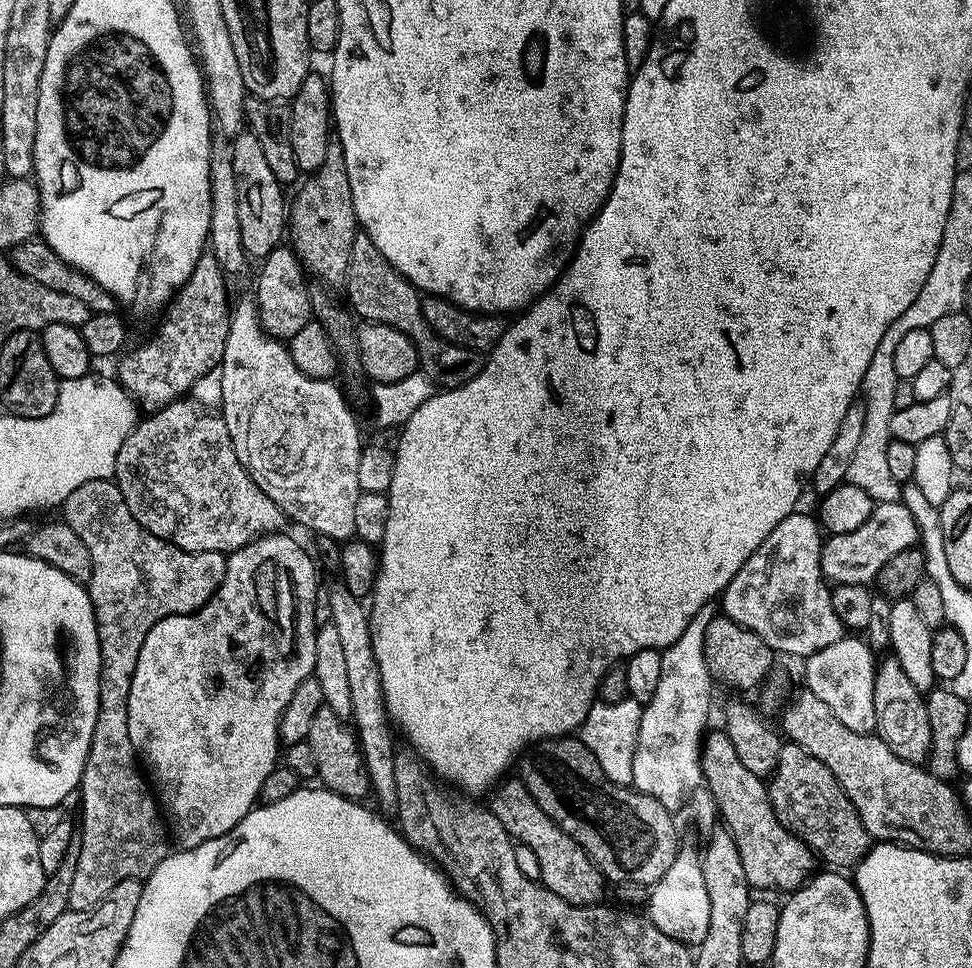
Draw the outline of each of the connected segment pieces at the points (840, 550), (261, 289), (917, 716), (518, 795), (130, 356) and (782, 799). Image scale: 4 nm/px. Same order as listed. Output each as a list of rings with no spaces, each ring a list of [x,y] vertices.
[[[903,502],[877,503],[872,509],[870,518],[858,526],[858,530],[850,530],[850,534],[829,535],[823,541],[820,550],[820,565],[825,580],[833,585],[862,584],[871,585],[875,581],[882,566],[900,551],[913,547],[918,540],[918,529],[910,510],[906,510]]]
[[[277,246],[269,256],[263,257],[260,273],[256,276],[256,293],[254,299],[260,325],[269,337],[287,342],[291,336],[298,334],[302,326],[313,319],[308,297],[308,284],[305,269],[295,251],[288,246]]]
[[[888,654],[877,663],[874,674],[874,710],[876,711],[875,735],[879,736],[898,758],[911,764],[923,765],[930,750],[930,714],[926,714],[925,693],[910,682],[902,670],[902,662]]]
[[[519,778],[507,780],[491,793],[493,796],[490,807],[513,841],[530,846],[530,850],[534,850],[540,867],[539,883],[558,898],[571,904],[597,903],[604,892],[606,880],[596,863],[588,857],[586,850],[582,850],[582,846],[578,846],[578,842],[574,842],[574,838],[570,838],[570,834],[566,834],[566,830],[559,828],[548,817],[542,806],[538,806],[538,802],[534,802],[530,790],[526,790]]]
[[[205,254],[195,260],[194,270],[186,277],[170,303],[163,309],[159,317],[160,325],[152,332],[152,337],[136,349],[125,351],[119,357],[115,379],[124,391],[136,401],[145,413],[151,414],[157,408],[165,408],[173,400],[183,397],[208,371],[215,369],[224,358],[226,338],[228,337],[228,317],[230,315],[230,300],[228,304],[228,284],[224,281],[225,269],[221,268],[216,257]]]
[[[788,742],[783,745],[776,770],[767,785],[774,814],[786,830],[800,837],[823,863],[824,860],[828,863],[825,865],[836,870],[855,869],[868,852],[870,837],[848,801],[848,795],[841,790],[827,766],[804,752],[802,746]]]

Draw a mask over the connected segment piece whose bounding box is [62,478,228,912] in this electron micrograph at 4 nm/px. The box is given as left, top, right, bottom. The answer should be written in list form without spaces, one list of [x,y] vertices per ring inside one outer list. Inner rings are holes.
[[[97,478],[94,482],[80,484],[78,490],[70,494],[70,498],[63,500],[62,508],[63,523],[68,524],[70,530],[74,530],[74,534],[86,542],[86,550],[90,550],[92,577],[86,581],[86,587],[92,600],[100,643],[100,709],[94,722],[94,738],[90,742],[78,789],[80,853],[68,903],[73,912],[90,912],[110,895],[118,882],[147,878],[169,855],[170,836],[165,821],[158,801],[150,791],[149,781],[138,767],[136,748],[130,742],[130,682],[134,678],[134,666],[138,666],[142,642],[146,642],[146,634],[150,634],[150,626],[167,616],[186,616],[190,612],[197,612],[218,590],[226,574],[228,561],[223,552],[187,552],[147,532],[134,518],[134,514],[130,514],[130,506],[126,506],[118,485],[108,478]]]

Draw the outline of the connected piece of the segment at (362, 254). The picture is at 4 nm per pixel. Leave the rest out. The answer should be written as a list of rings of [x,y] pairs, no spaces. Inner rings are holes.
[[[358,234],[354,238],[354,246],[350,250],[350,262],[346,277],[346,289],[351,311],[361,321],[385,324],[410,338],[416,347],[416,358],[419,367],[440,386],[455,386],[465,384],[470,378],[480,373],[482,360],[470,348],[446,342],[426,322],[420,305],[421,293],[391,264],[370,242],[370,238]]]

